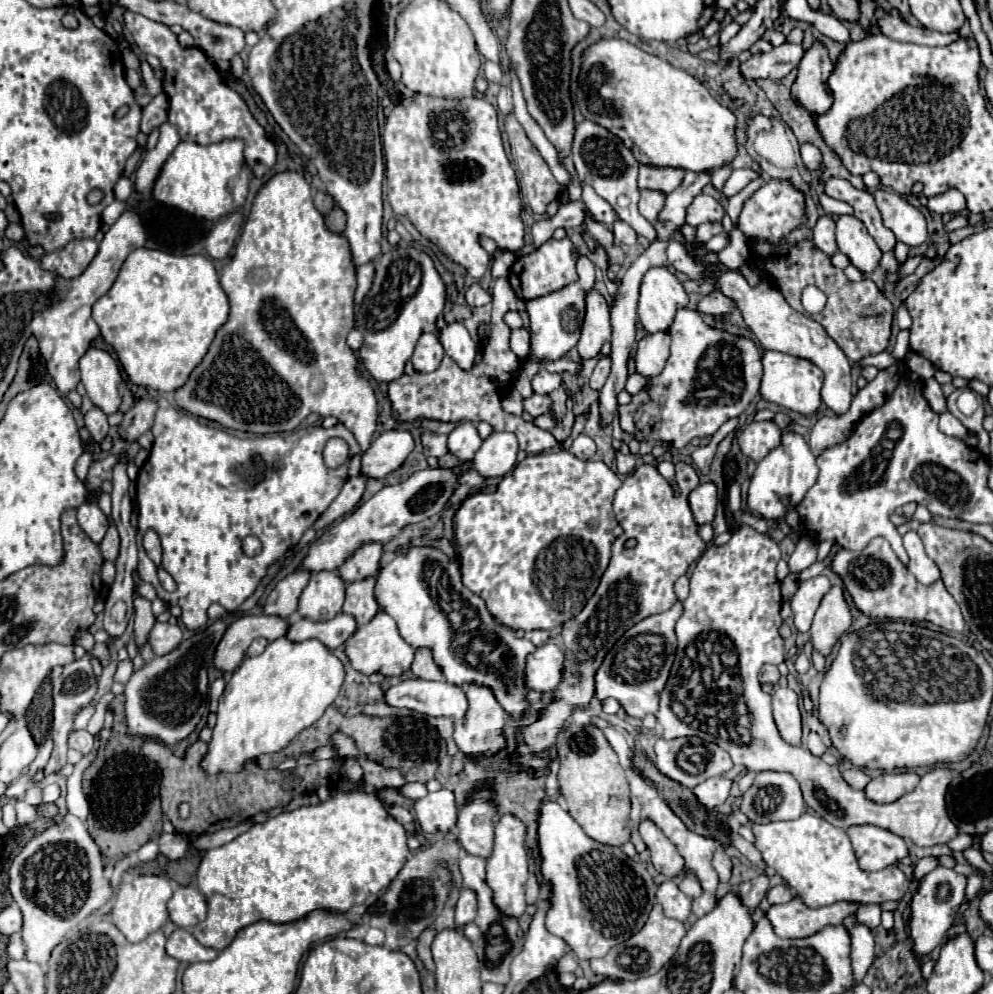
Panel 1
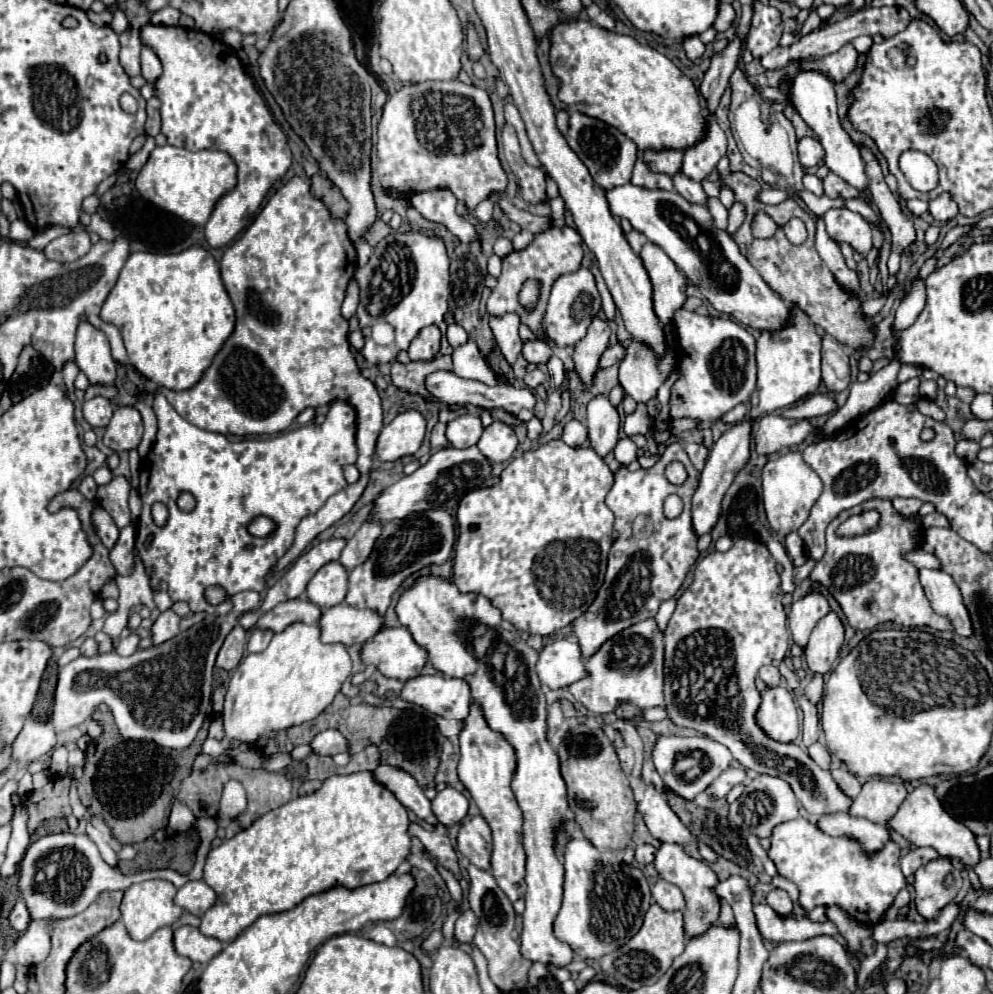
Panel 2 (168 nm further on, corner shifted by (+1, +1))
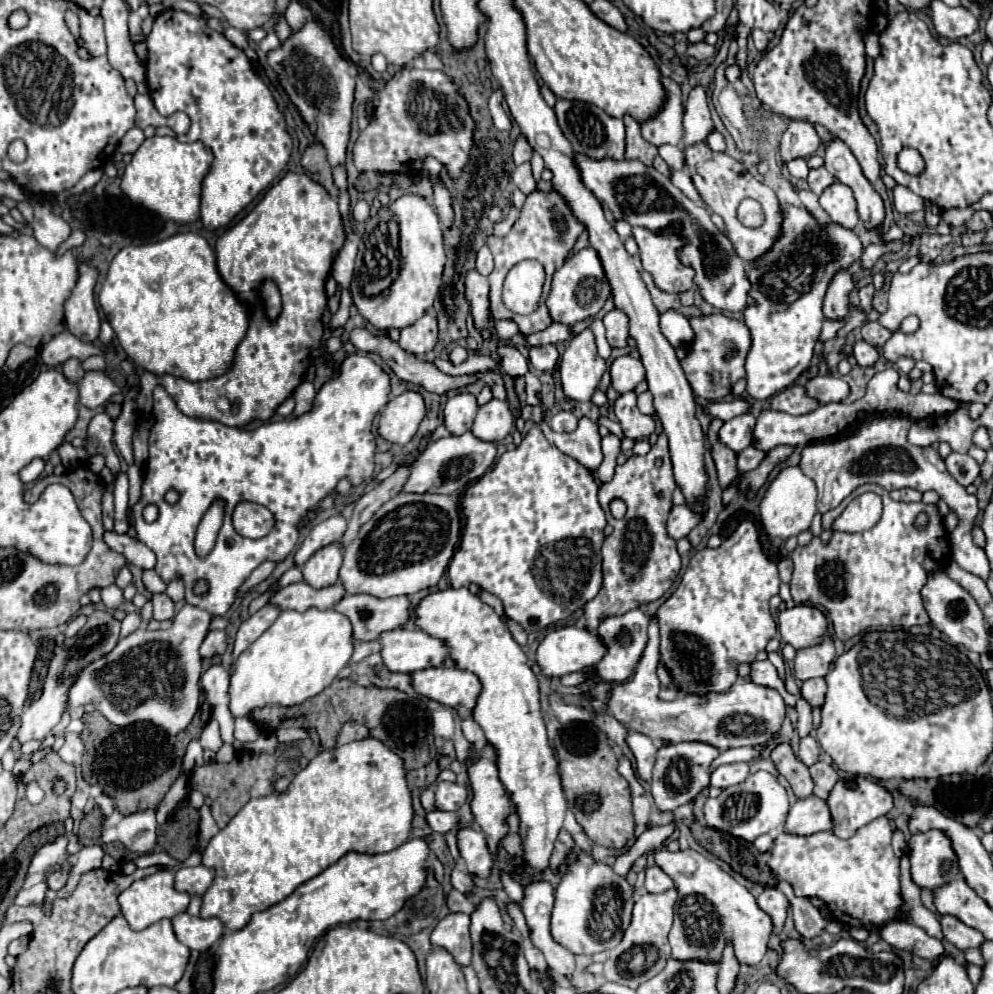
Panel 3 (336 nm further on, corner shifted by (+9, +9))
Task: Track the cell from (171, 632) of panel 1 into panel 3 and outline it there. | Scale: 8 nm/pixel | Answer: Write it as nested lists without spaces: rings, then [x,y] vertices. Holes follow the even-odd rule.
[[[166,593],[154,595],[152,603],[154,603],[154,619],[156,621],[164,621],[164,619],[174,617],[174,601]]]

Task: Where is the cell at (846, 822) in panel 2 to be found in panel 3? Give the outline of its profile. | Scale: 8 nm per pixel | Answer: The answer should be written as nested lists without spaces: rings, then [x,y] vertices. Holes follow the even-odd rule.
[[[816,795],[798,799],[790,807],[788,819],[784,823],[784,831],[790,831],[792,835],[812,835],[830,829],[832,829],[832,819],[830,819],[828,805]]]

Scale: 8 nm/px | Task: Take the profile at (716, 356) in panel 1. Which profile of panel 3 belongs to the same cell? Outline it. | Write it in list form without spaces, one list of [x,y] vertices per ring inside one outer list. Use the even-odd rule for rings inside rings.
[[[708,315],[708,317],[692,317],[690,325],[696,333],[694,341],[690,343],[688,355],[682,363],[688,383],[694,389],[694,395],[704,399],[722,399],[730,393],[732,385],[746,375],[744,361],[750,351],[750,331],[748,327],[724,315]]]

